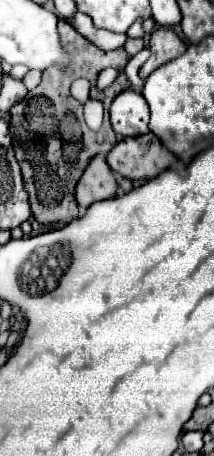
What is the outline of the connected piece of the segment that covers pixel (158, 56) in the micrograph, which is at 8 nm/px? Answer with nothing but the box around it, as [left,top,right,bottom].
[139,28,187,80]

